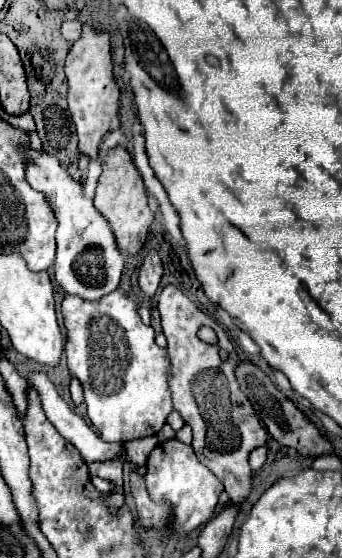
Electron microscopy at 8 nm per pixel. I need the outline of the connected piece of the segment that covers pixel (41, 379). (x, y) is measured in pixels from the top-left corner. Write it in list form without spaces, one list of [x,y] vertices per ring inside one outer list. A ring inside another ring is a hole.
[[[32,372],[28,380],[30,380],[30,386],[38,390],[40,400],[42,400],[42,408],[44,408],[48,420],[56,426],[56,430],[58,430],[68,442],[72,442],[72,444],[80,450],[80,454],[82,454],[82,458],[84,458],[86,462],[94,462],[94,460],[112,460],[112,458],[122,458],[122,456],[124,456],[124,444],[102,440],[78,414],[74,414],[74,412],[68,408],[68,404],[58,396],[54,384],[50,382],[50,378],[48,378],[46,374],[42,374],[42,372]]]

